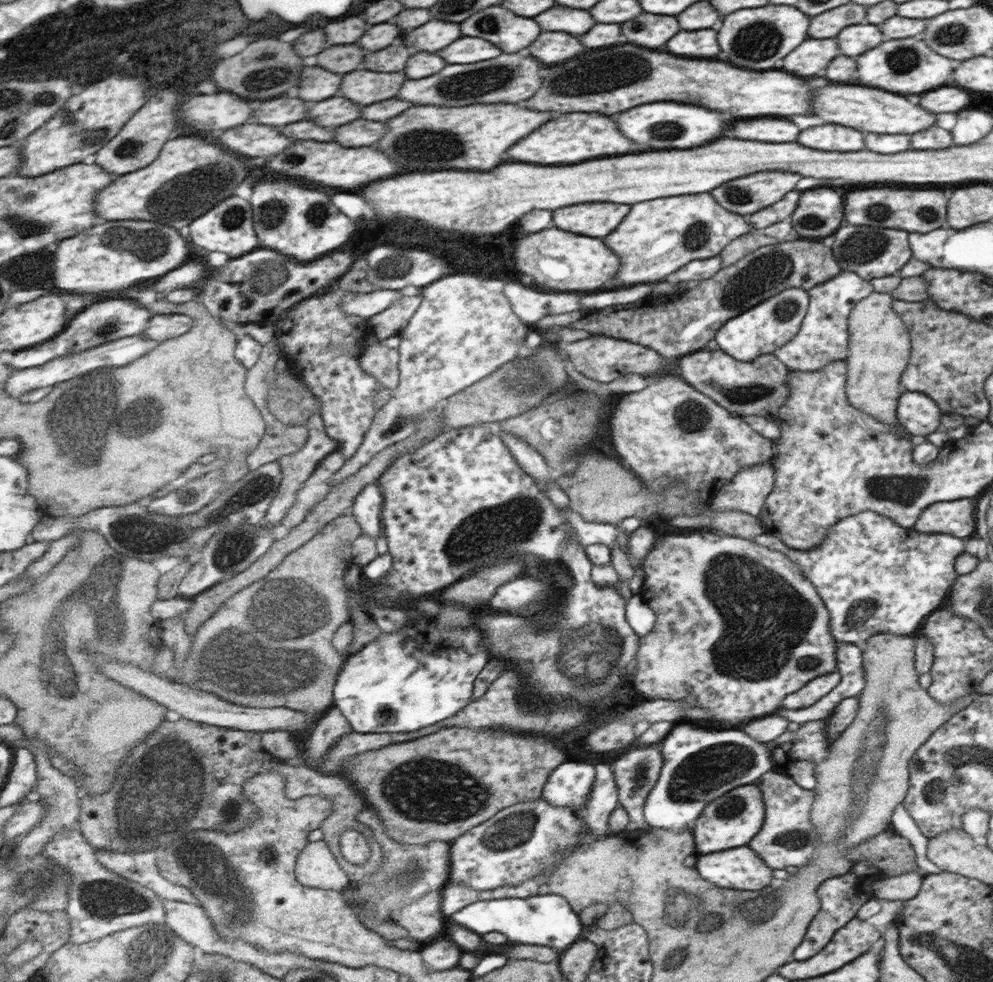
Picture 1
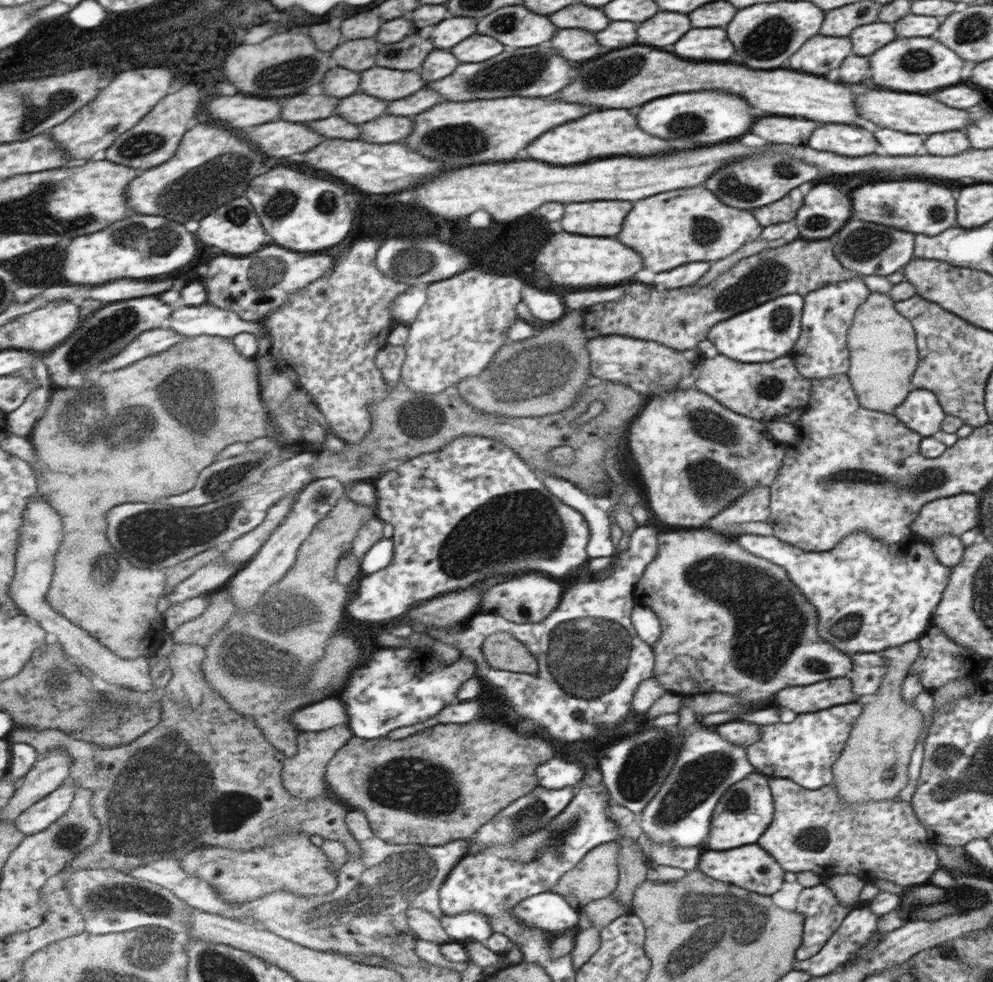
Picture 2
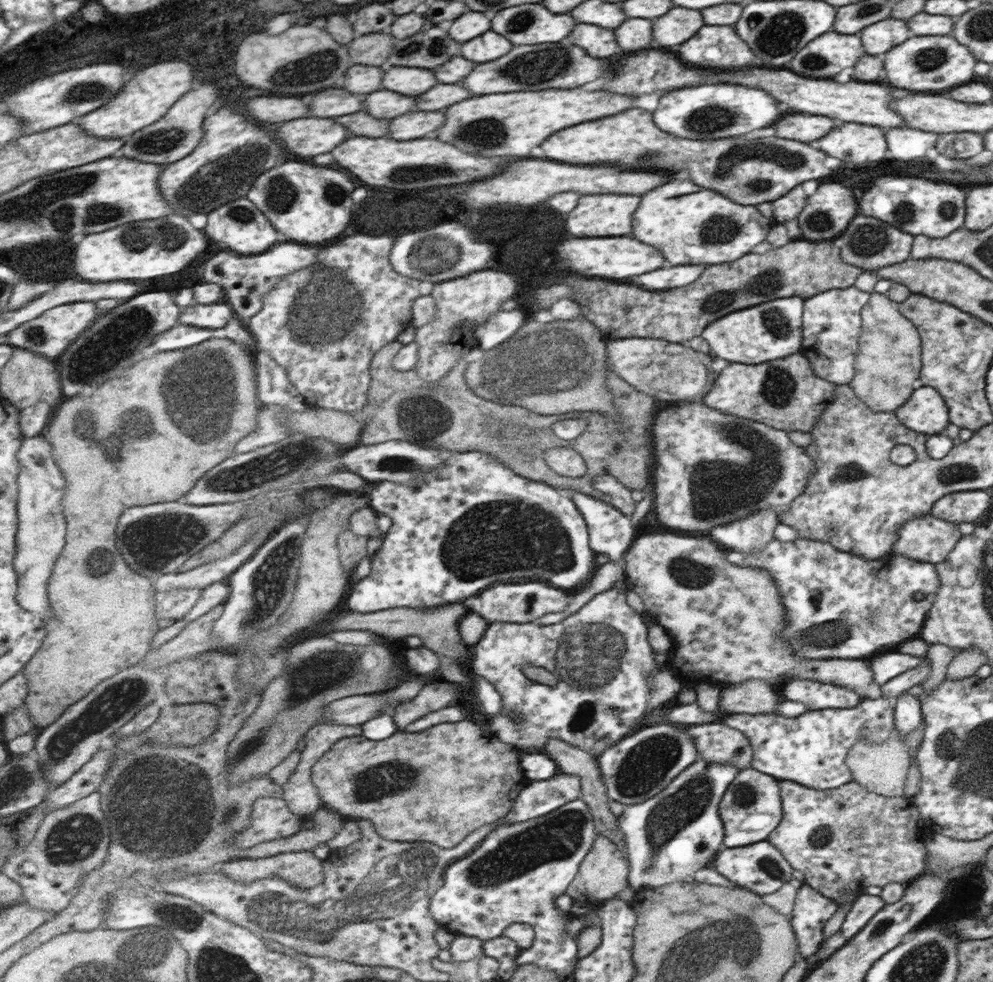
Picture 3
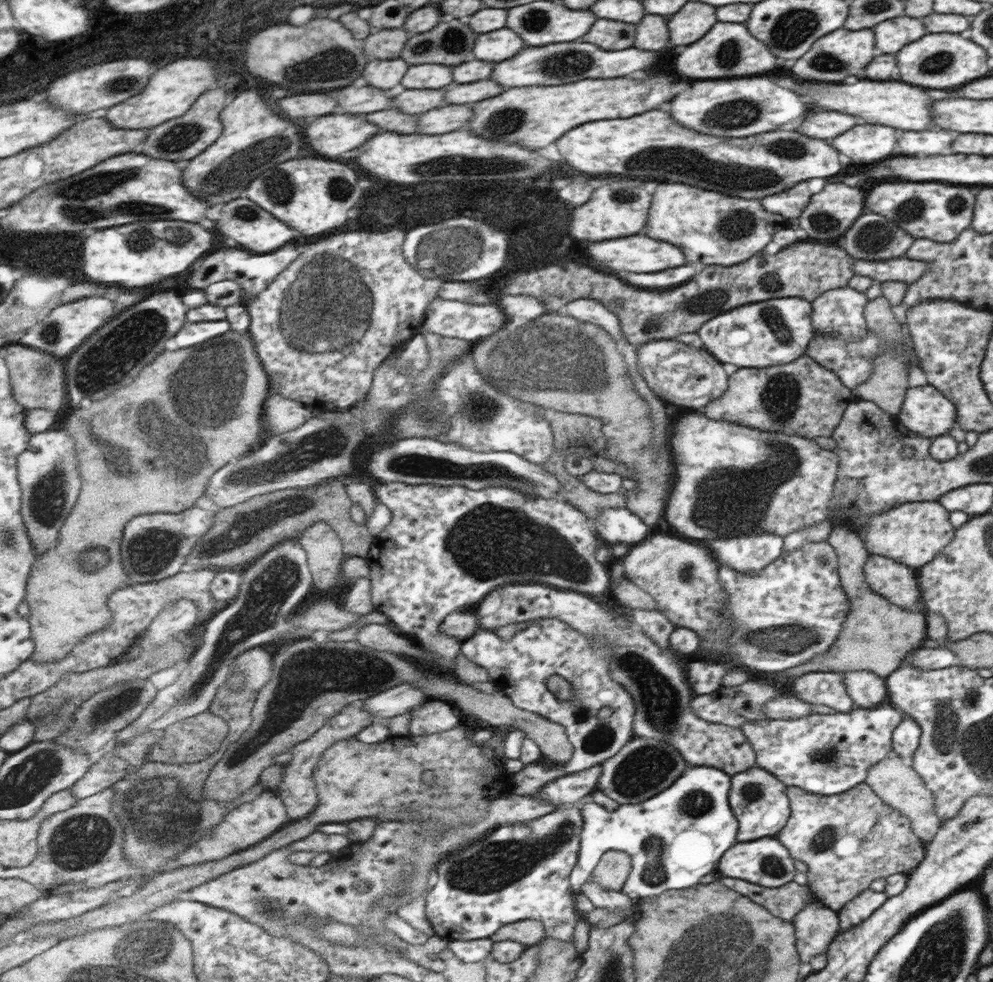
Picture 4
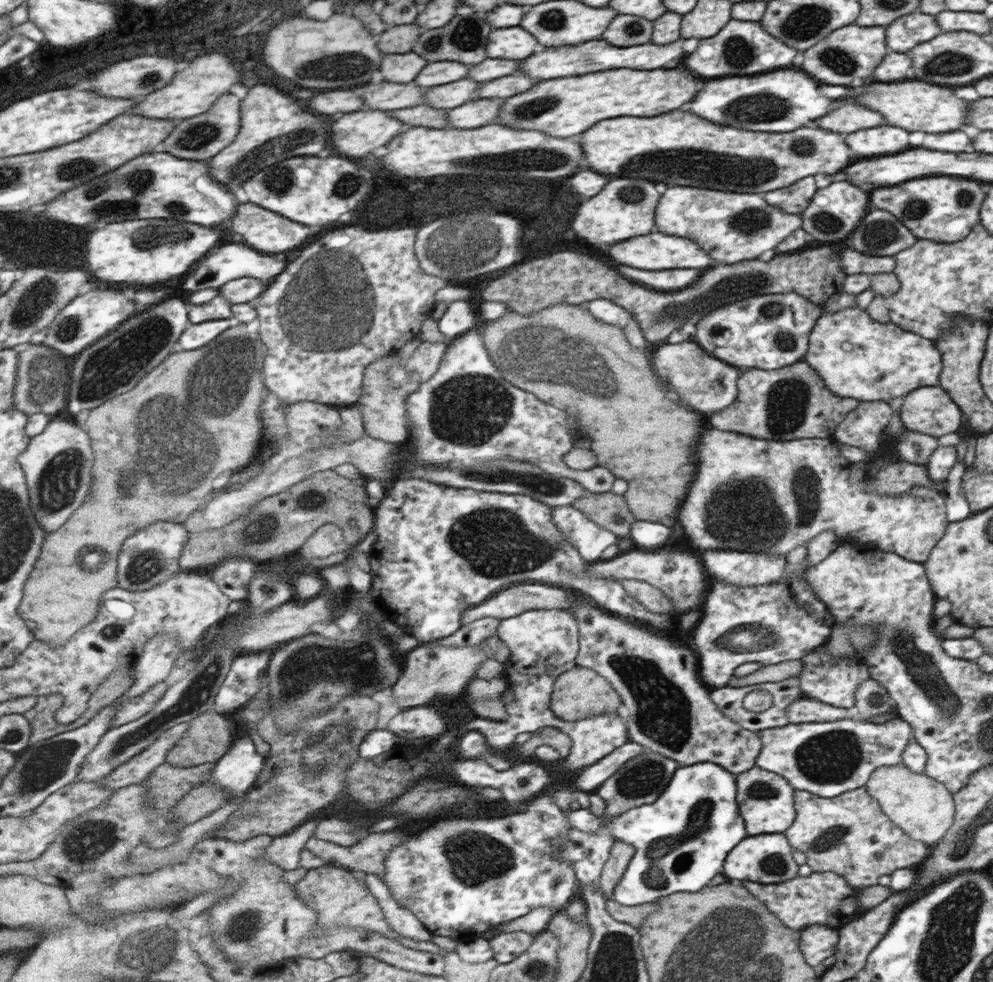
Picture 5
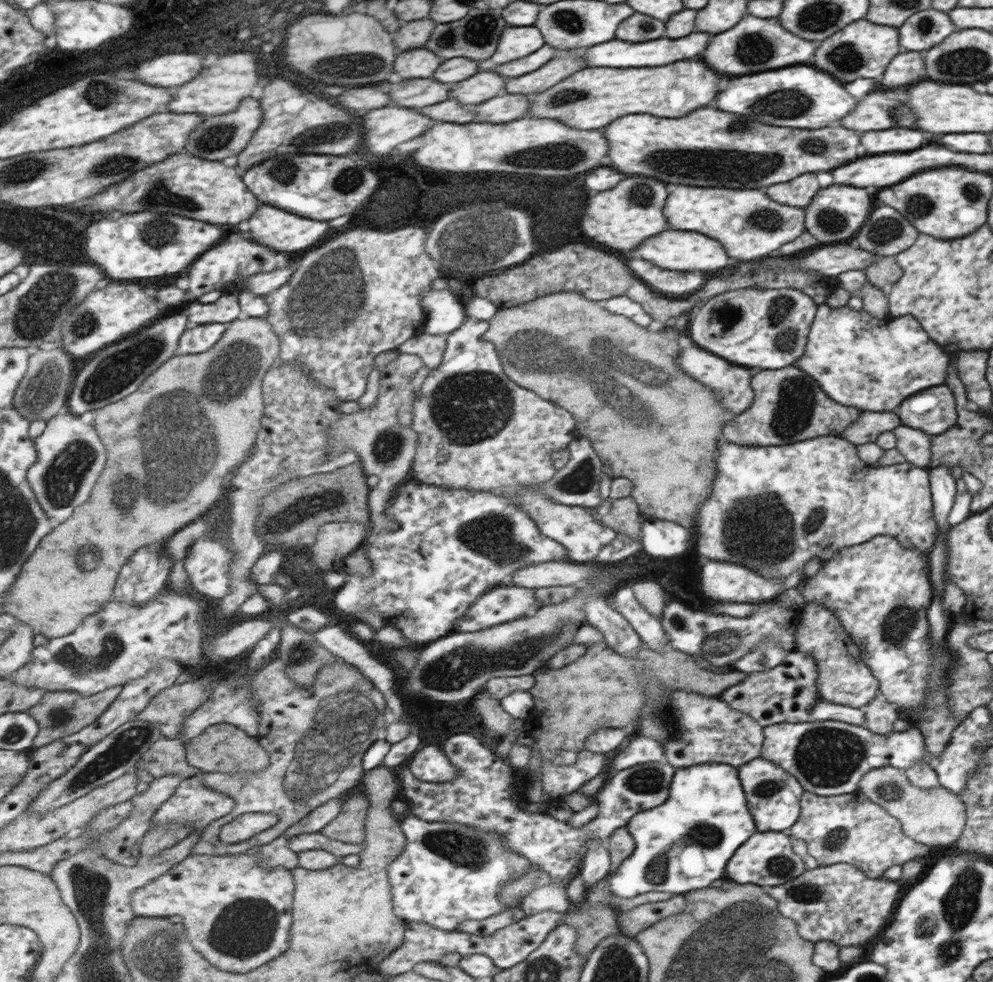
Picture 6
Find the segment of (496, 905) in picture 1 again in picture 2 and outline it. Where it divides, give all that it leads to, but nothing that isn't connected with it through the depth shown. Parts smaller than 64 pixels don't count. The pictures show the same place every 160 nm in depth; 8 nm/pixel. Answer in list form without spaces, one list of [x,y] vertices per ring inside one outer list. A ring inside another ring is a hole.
[[[551,891],[530,896],[518,902],[514,920],[526,928],[542,928],[555,937],[576,930],[578,910],[571,908],[563,897]],[[475,911],[462,912],[455,916],[442,914],[438,921],[449,938],[455,942],[482,941],[492,933],[488,916]]]

